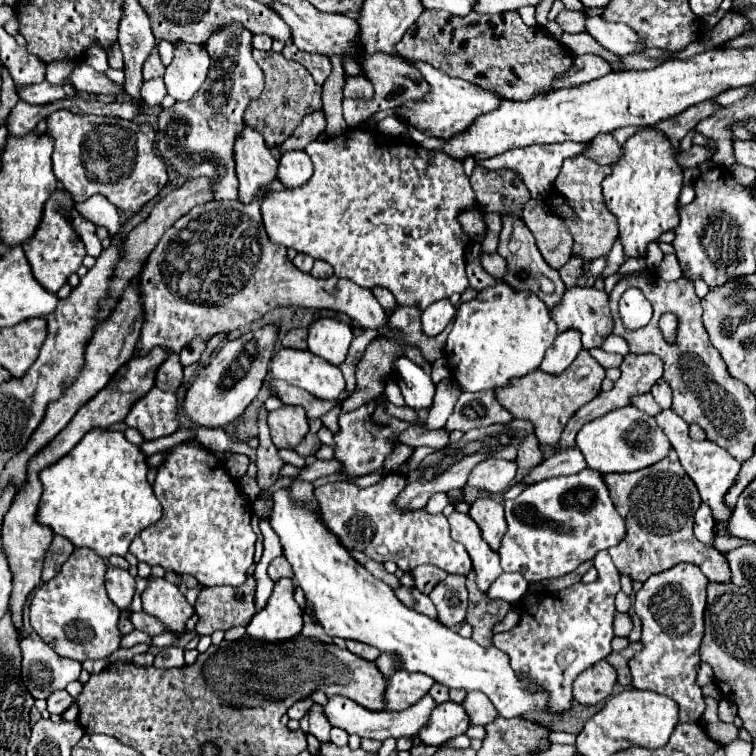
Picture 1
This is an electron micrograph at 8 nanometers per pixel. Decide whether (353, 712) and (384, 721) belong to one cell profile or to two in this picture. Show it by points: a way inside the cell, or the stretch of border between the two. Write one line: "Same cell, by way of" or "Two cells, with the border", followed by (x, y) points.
Same cell, by way of (368, 721)

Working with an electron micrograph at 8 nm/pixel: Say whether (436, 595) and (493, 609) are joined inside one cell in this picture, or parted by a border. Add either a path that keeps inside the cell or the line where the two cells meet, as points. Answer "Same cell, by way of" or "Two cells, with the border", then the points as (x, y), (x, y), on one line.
Two cells, with the border (465, 577), (466, 590), (468, 591), (468, 609), (466, 612), (465, 623)

